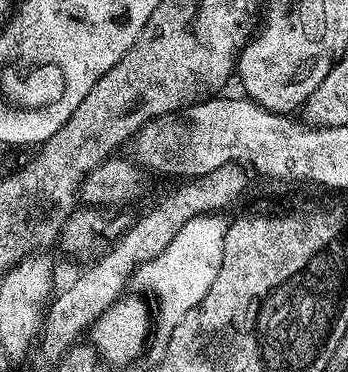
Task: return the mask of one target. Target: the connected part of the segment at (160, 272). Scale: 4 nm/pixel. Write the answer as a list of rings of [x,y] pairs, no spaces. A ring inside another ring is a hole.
[[[217,214],[193,217],[172,238],[167,248],[156,257],[135,268],[132,285],[139,290],[149,290],[156,302],[159,314],[160,334],[168,337],[183,316],[200,304],[210,291],[219,274],[223,260],[223,241],[226,240],[227,224]]]

